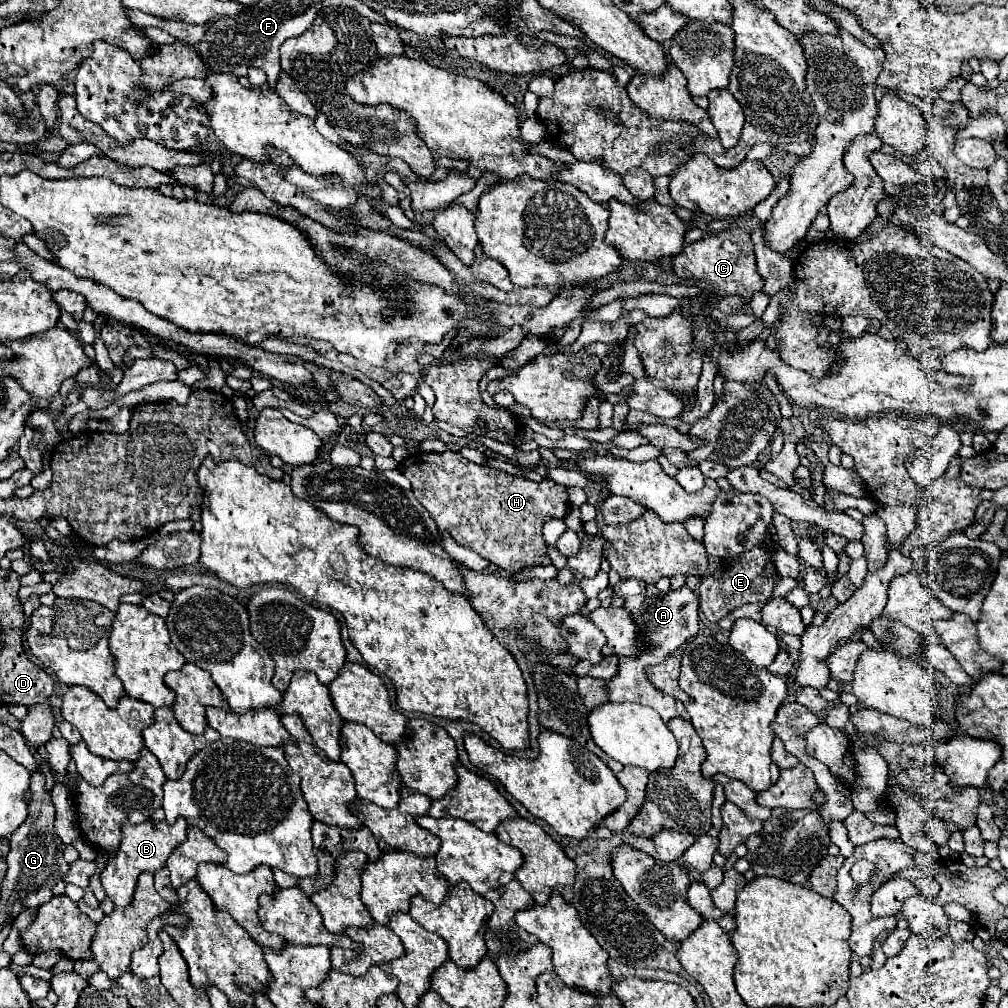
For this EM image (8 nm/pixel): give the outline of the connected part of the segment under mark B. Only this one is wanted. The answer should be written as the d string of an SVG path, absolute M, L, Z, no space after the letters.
M147 820L143 824L123 828L123 840L117 850L117 858L113 862L109 862L105 872L101 874L101 882L107 892L107 898L113 900L115 908L129 906L129 902L133 900L133 892L137 888L137 876L141 872L155 874L157 870L161 870L165 866L167 858L171 856L173 848L177 848L177 844L185 842L185 836L187 836L187 822L185 820L177 820L173 826L169 826L165 820L163 822Z

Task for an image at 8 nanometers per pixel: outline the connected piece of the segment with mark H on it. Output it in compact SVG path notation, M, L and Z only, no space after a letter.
M451 450L443 454L415 452L405 458L397 470L411 482L417 500L433 516L439 530L447 530L459 546L475 550L509 572L551 564L541 526L549 516L565 516L569 508L565 486L549 478L531 482L497 468L477 466Z

